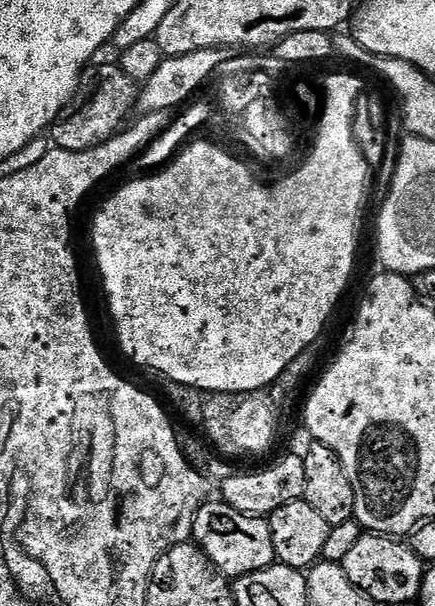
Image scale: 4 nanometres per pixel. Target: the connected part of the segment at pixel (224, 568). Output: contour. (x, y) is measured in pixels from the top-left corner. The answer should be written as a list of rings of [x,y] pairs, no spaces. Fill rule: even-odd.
[[[223,500],[205,501],[198,516],[194,520],[192,538],[195,545],[203,550],[205,556],[223,572],[224,577],[235,580],[250,572],[258,572],[262,568],[276,562],[274,540],[270,536],[268,518],[246,516]]]

